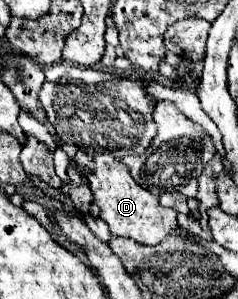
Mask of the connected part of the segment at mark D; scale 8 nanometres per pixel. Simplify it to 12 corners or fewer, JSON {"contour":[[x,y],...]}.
{"contour":[[95,157],[87,177],[113,237],[159,245],[177,211],[139,187],[127,165]]}

